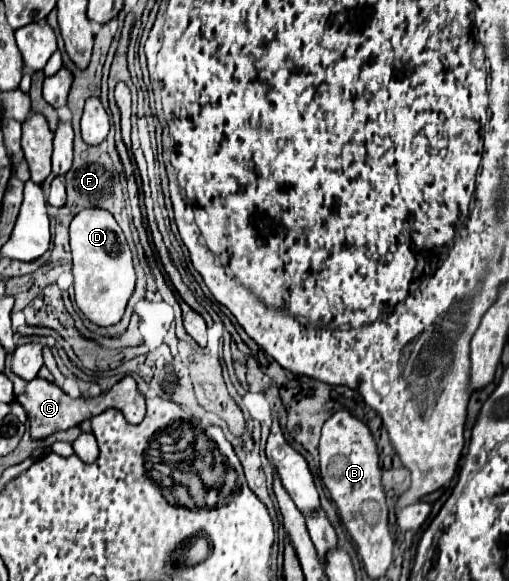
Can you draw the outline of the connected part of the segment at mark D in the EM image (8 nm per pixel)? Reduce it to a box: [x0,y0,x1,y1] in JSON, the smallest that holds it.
[70,208,136,326]

